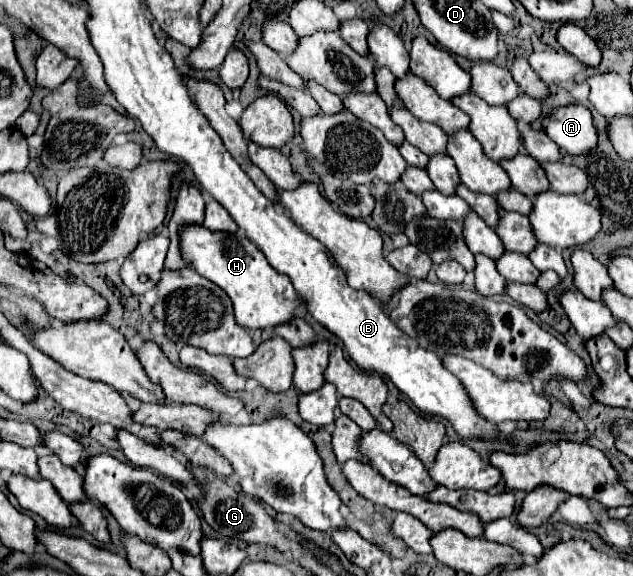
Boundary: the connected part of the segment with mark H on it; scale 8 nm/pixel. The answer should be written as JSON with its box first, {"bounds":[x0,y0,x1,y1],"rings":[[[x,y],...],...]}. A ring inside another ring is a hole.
{"bounds":[179,223,305,329],"rings":[[[189,223],[179,231],[181,243],[181,257],[193,267],[201,277],[221,285],[223,291],[229,295],[235,311],[235,321],[245,329],[265,329],[275,327],[281,323],[291,321],[299,311],[305,313],[303,305],[299,303],[291,279],[287,275],[277,273],[265,255],[253,245],[249,239],[241,237],[239,233],[223,233],[223,231],[209,231],[203,225]]]}

